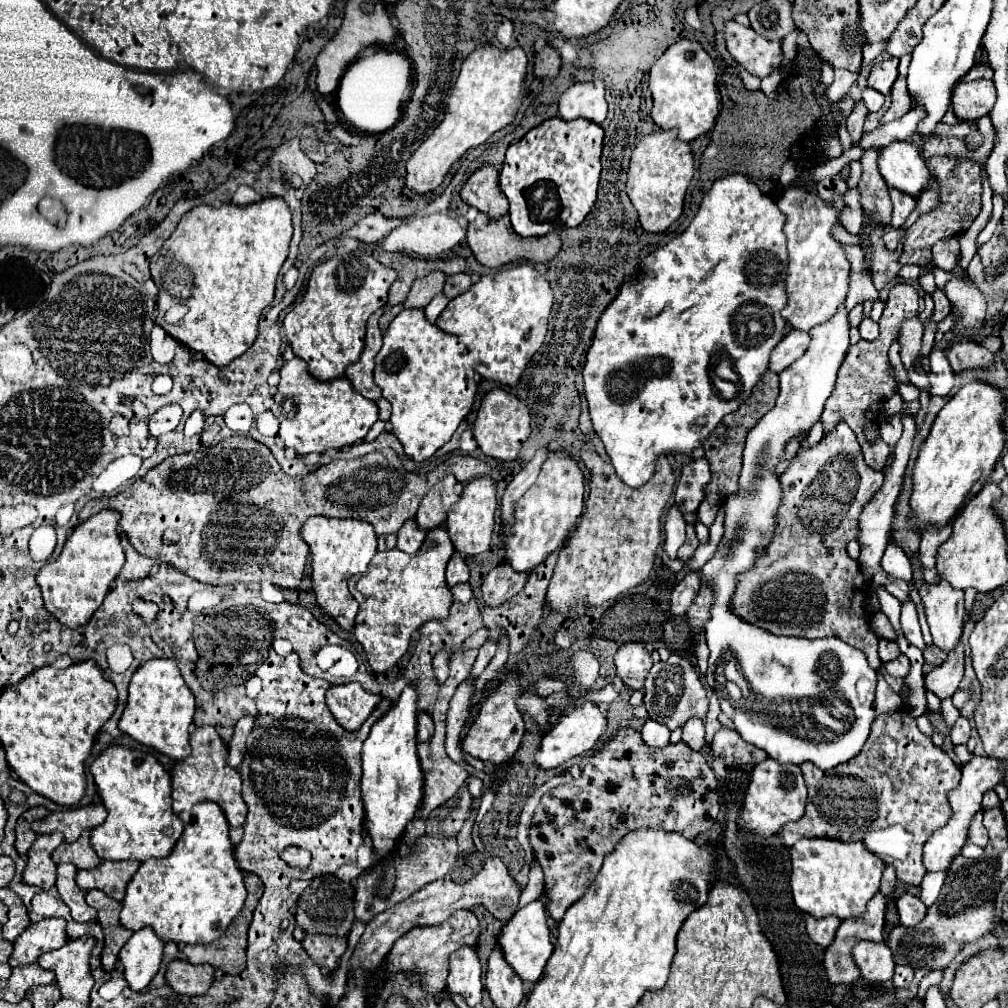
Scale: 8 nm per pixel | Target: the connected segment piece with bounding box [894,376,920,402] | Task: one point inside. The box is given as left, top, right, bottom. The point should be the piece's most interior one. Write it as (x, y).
(909, 392)

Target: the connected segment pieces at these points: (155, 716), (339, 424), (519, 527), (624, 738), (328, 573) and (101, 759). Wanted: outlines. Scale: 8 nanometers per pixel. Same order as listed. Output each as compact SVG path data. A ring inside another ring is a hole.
M148 660L130 680L128 704L118 728L140 744L156 748L174 760L182 760L190 754L190 724L194 722L194 712L196 698L184 684L176 660Z
M292 358L280 368L280 384L270 410L280 422L278 436L298 454L322 454L328 448L340 450L350 446L358 440L364 440L370 426L378 420L376 402L356 392L348 378L336 378L330 382L316 380L308 372L308 366L302 362L302 358Z
M568 450L548 452L538 480L526 490L516 504L516 522L510 526L510 536L504 546L504 562L526 572L536 568L554 550L560 550L568 534L576 528L584 502L584 474Z
M618 730L618 734L608 740L602 750L590 756L578 778L572 778L570 782L546 792L534 812L530 844L544 870L544 892L550 898L550 916L554 920L560 920L564 912L588 892L590 884L600 872L604 856L610 854L628 832L640 830L644 826L660 826L666 832L680 832L684 838L694 840L698 834L710 830L720 810L716 786L716 776L704 754L692 750L686 742L652 748L642 740L640 730Z
M312 516L302 526L302 538L310 546L312 554L312 590L318 604L344 628L354 628L354 618L358 614L358 604L348 590L348 578L360 574L368 568L372 556L376 554L376 532L370 522L354 518L328 518Z
M108 746L90 766L108 818L92 830L90 842L102 860L150 860L172 852L182 834L182 820L172 810L172 778L164 766L146 752Z

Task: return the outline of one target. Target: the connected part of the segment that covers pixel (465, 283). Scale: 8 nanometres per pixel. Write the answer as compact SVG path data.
M460 272L460 274L452 274L446 278L446 288L444 288L444 294L452 300L456 298L458 294L466 292L468 288L472 286L472 278L468 272Z

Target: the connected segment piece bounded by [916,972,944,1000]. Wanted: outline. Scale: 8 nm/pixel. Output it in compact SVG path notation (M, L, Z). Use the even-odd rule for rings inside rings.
M928 972L928 974L922 978L922 982L920 982L920 988L918 988L916 998L922 1000L924 994L926 994L926 990L928 990L930 986L934 986L934 984L938 984L938 982L942 980L942 974L944 974L944 972Z

